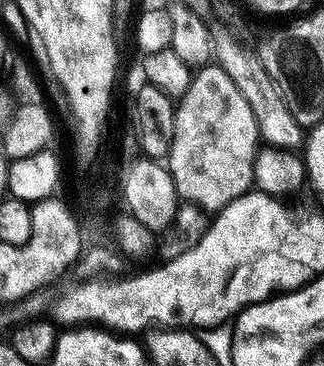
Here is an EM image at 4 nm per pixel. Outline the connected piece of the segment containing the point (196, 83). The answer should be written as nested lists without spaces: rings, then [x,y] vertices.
[[[210,63],[192,74],[187,91],[175,105],[173,138],[167,158],[167,168],[173,176],[178,198],[182,202],[198,205],[206,211],[222,209],[227,203],[242,197],[254,188],[253,159],[259,148],[259,134],[251,106],[231,83],[227,71]]]

